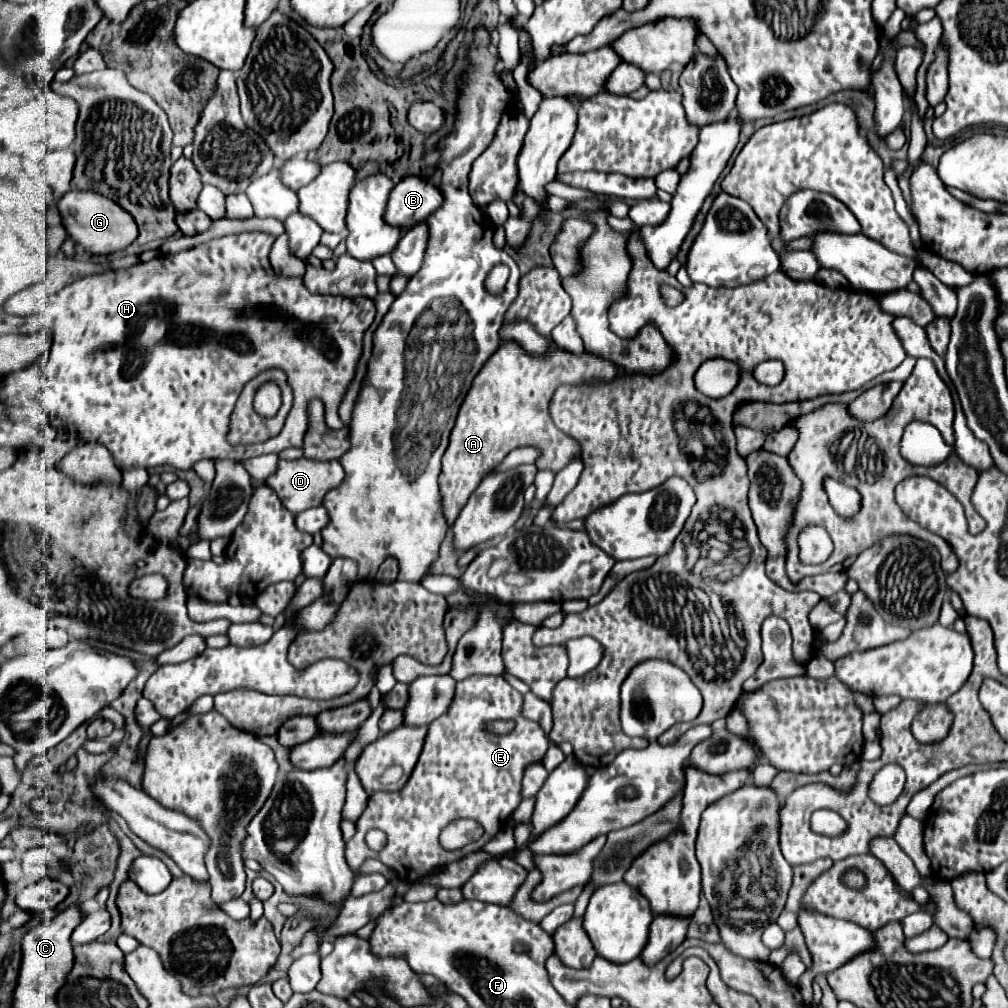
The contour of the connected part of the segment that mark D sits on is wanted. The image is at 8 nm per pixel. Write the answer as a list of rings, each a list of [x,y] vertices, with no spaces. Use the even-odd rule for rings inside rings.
[[[279,459],[279,471],[275,471],[275,475],[271,475],[271,479],[267,479],[267,485],[279,495],[281,503],[291,511],[291,513],[301,513],[305,509],[311,509],[315,505],[321,505],[323,495],[329,489],[339,487],[339,483],[343,481],[345,471],[341,467],[341,463],[335,459],[331,463],[317,463],[315,459],[295,459],[295,461],[285,461]]]

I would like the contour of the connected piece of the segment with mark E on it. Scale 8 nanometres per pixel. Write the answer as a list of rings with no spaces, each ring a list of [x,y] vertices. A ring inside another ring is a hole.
[[[469,675],[457,681],[451,707],[427,729],[421,757],[407,785],[395,793],[369,797],[367,809],[357,821],[357,833],[347,841],[345,855],[351,869],[357,871],[367,859],[379,859],[395,869],[401,879],[417,883],[441,865],[453,863],[493,839],[521,803],[519,791],[525,769],[541,763],[549,747],[543,729],[521,717],[521,703],[523,695],[499,675]],[[503,719],[515,719],[511,733],[495,735],[487,731],[489,723]],[[461,817],[475,819],[485,833],[471,845],[447,851],[439,843],[439,833],[449,821]],[[371,829],[381,829],[387,835],[387,845],[381,851],[373,851],[365,843],[365,833]]]

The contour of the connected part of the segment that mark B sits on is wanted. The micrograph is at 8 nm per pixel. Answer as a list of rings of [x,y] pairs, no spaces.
[[[407,177],[393,187],[385,221],[391,227],[411,229],[415,223],[423,223],[441,205],[441,201],[443,197],[435,185],[429,185],[421,177]]]

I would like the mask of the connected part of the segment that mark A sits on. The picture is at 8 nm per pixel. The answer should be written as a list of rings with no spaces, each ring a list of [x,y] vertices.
[[[513,341],[501,343],[499,349],[487,359],[485,367],[475,377],[467,393],[457,423],[451,431],[449,447],[441,459],[439,489],[443,495],[443,509],[449,525],[465,507],[469,495],[477,489],[481,479],[503,461],[515,447],[539,447],[541,455],[535,461],[539,469],[559,471],[579,453],[579,443],[559,431],[549,417],[549,401],[559,385],[593,385],[609,383],[617,377],[617,367],[611,361],[587,355],[575,355],[551,347],[545,355],[537,357]]]

